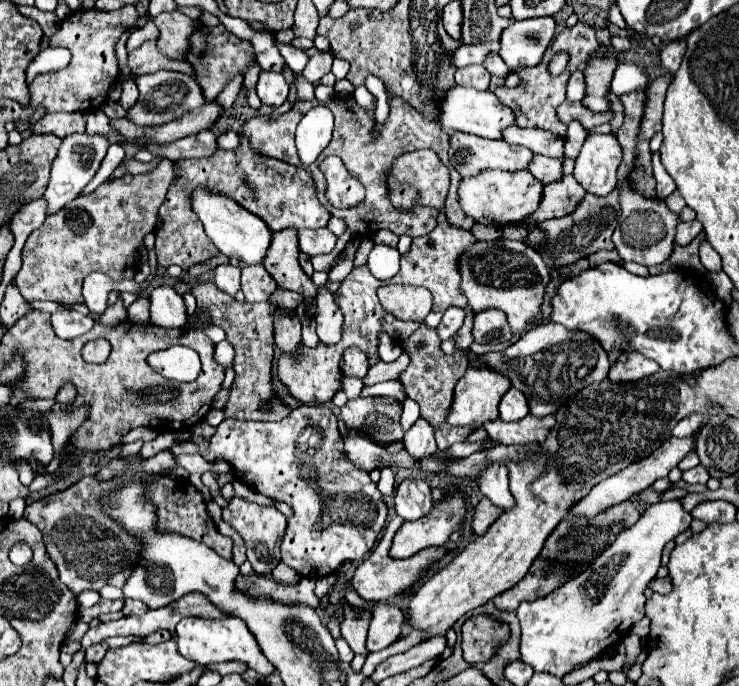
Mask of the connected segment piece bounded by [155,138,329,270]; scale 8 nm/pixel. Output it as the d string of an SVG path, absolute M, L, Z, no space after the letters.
M245 138L239 150L217 150L217 156L211 156L209 160L191 158L179 160L175 164L179 176L177 180L173 180L167 198L159 208L155 226L155 250L159 266L177 264L183 270L189 270L191 266L201 264L219 254L219 250L209 242L209 236L205 236L201 220L197 218L193 208L189 208L189 196L199 186L209 188L209 192L233 198L237 204L241 204L271 226L273 232L283 228L325 228L329 222L329 212L319 204L315 184L309 172L255 154Z

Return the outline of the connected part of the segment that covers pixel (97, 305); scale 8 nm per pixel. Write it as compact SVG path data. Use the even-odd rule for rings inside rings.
M91 272L85 282L83 282L83 296L85 304L91 312L103 314L107 308L107 294L109 292L131 292L131 294L141 294L143 284L135 280L123 280L123 282L113 282L101 272Z

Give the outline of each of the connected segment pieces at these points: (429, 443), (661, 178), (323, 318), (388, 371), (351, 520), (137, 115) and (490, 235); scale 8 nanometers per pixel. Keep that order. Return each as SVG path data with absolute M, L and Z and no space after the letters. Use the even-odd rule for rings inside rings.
M419 418L407 432L405 432L405 448L409 454L421 458L421 456L433 456L437 452L437 442L435 442L435 432L433 426L425 420Z
M653 152L653 172L655 172L655 180L657 180L657 198L667 198L671 192L675 192L675 184L673 184L673 178L665 172L663 164L661 164L661 158L659 158L659 152Z
M321 286L319 294L317 294L317 334L319 340L325 344L337 344L337 340L341 338L341 324L343 324L343 316L341 310L333 304L333 294Z
M403 352L395 362L379 362L379 364L375 364L367 372L363 382L365 382L365 386L371 386L371 384L377 384L377 382L383 382L383 380L399 378L401 372L405 372L407 366L409 366L409 354Z
M301 404L299 408L295 408L289 416L285 416L283 420L279 422L247 422L247 420L235 420L235 418L227 418L219 424L215 436L211 438L211 450L209 454L203 456L205 460L225 460L233 466L235 470L235 478L239 482L243 482L245 486L269 496L269 498L277 498L281 502L287 502L291 508L293 508L293 516L287 520L287 532L283 536L283 542L281 542L281 560L295 568L299 576L303 578L311 578L311 580L319 580L319 578L325 578L329 574L333 574L343 562L363 562L367 558L367 554L371 552L371 548L375 546L375 542L379 540L381 536L381 530L385 526L385 520L387 520L387 504L383 500L383 494L377 490L377 484L369 478L369 474L361 468L357 468L345 454L345 448L343 448L343 438L341 438L341 432L337 428L337 418L335 414L331 412L331 408L327 406L321 406L321 404Z
M155 72L155 74L145 74L137 76L139 84L139 98L137 102L127 110L127 120L131 120L137 126L161 126L171 120L181 118L185 112L191 112L195 108L201 108L207 100L203 96L201 86L193 76L181 74L181 72Z
M475 223L471 232L478 240L483 241L500 240L502 237L501 228L495 228L495 226L485 226L479 223Z

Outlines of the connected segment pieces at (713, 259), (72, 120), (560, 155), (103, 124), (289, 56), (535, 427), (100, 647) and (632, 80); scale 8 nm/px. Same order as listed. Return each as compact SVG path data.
M703 242L699 247L699 257L708 272L719 272L722 269L719 254L707 242Z
M73 112L73 113L47 113L35 124L15 124L15 128L19 132L23 132L25 128L33 128L33 132L37 134L55 134L59 138L65 138L73 132L83 132L85 130L85 112Z
M507 128L505 142L509 144L521 144L525 148L531 148L533 154L543 154L549 158L557 158L557 160L565 160L565 140L561 140L561 136L547 132L547 130L533 130L533 128Z
M95 110L89 114L89 120L87 120L87 134L103 134L107 136L113 144L121 140L121 136L117 136L111 128L109 128L109 118L105 116L103 110Z
M277 42L277 46L279 46L281 56L285 58L287 66L289 66L293 72L303 72L303 68L305 68L307 62L309 62L309 56L307 56L303 50L295 48L293 44L281 44L281 42Z
M527 414L517 422L493 420L493 424L485 424L483 428L495 442L501 444L543 444L553 426L555 416L535 418L533 414Z
M95 644L95 646L87 648L87 656L85 656L85 666L87 666L87 664L99 664L99 662L103 660L103 656L105 656L107 648L109 648L109 646L105 646L105 644Z
M623 62L621 66L617 66L613 82L611 82L611 90L613 94L621 96L627 92L633 92L637 88L643 88L647 84L647 72L641 64L637 62Z

